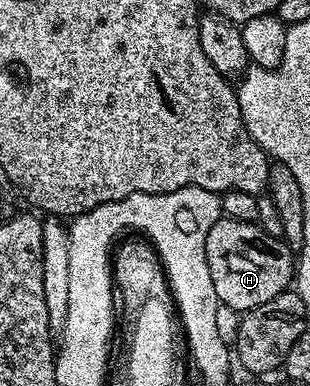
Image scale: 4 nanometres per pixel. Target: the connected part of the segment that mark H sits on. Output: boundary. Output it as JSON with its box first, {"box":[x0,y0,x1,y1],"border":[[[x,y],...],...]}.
{"box":[205,217,293,313],"border":[[[221,217],[211,226],[205,241],[209,273],[219,302],[240,313],[268,306],[280,293],[288,290],[293,279],[293,275],[287,272],[288,248],[278,242],[275,244],[259,226],[258,222],[246,223]]]}

